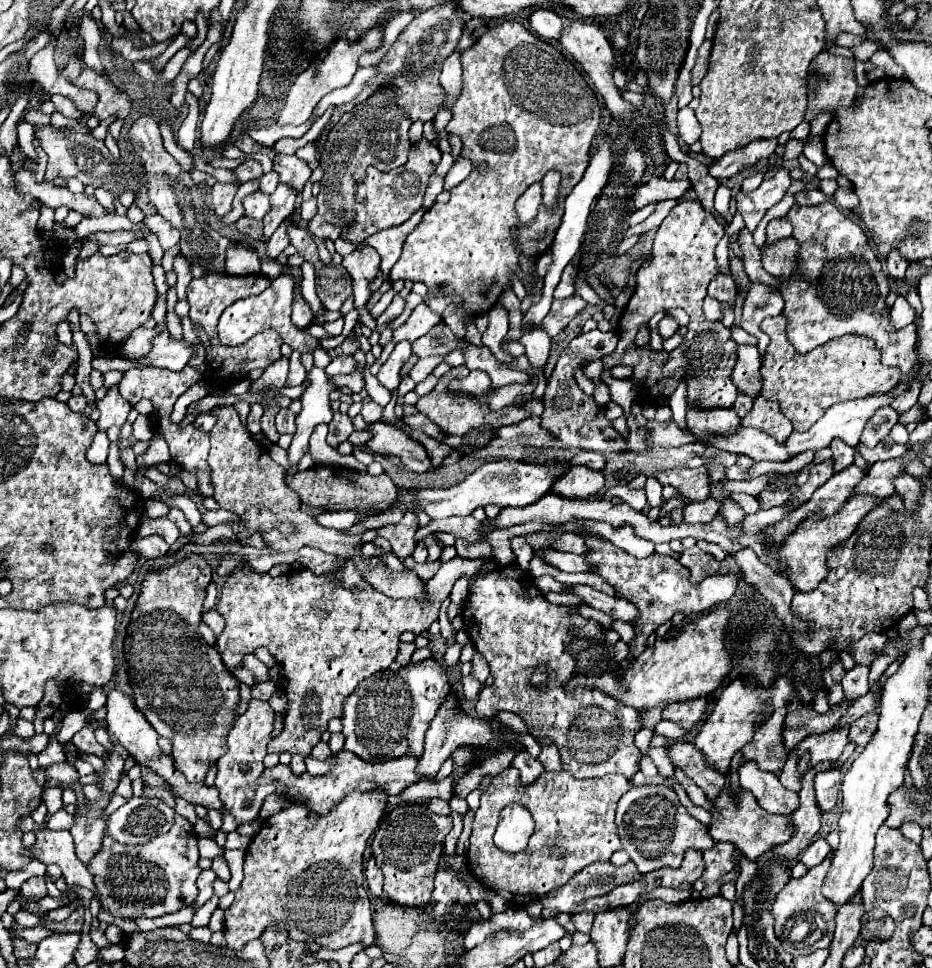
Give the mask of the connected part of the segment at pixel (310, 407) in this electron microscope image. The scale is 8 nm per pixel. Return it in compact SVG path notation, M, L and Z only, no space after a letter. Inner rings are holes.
M313 367L307 373L307 377L305 377L305 389L301 393L303 409L297 415L297 431L295 431L293 443L289 447L291 469L287 471L287 475L297 471L295 465L307 453L307 449L309 449L309 437L311 437L315 425L329 423L333 419L333 409L331 409L331 401L329 401L329 393L333 389L335 389L335 385L331 383L331 379L325 373L325 369Z

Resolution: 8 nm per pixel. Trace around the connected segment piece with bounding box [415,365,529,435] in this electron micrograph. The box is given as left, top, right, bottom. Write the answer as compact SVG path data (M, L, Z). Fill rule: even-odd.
M459 365L459 367L451 367L449 373L445 373L443 377L439 377L437 385L433 387L431 393L419 397L419 401L415 403L415 409L425 413L433 423L437 423L447 435L465 435L469 429L473 427L485 427L485 425L495 425L495 427L501 427L501 425L511 425L511 423L519 423L523 419L529 417L527 411L523 411L523 407L507 407L507 417L503 417L503 411L489 411L489 407L485 403L477 403L475 399L469 399L469 397L463 397L463 395L451 395L447 391L447 383L453 379L453 377L465 377L469 373L469 369L465 365Z

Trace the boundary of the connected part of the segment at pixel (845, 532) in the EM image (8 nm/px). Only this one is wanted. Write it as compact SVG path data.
M899 493L887 499L871 495L855 495L839 513L825 519L809 519L809 523L805 523L801 531L793 531L793 535L785 539L785 549L779 551L779 561L785 577L793 583L797 591L811 591L817 587L817 583L821 583L821 579L825 579L825 575L829 573L827 553L833 551L839 543L845 543L845 539L849 539L849 535L853 535L853 531L857 529L857 523L861 523L865 515L873 511L873 507L877 507L877 503L889 503L895 511L903 511L903 497Z

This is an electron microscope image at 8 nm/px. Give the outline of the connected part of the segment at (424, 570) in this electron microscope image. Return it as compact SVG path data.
M412 557L405 561L406 566L413 571L416 571L418 577L425 583L431 579L442 565L440 559L433 562L426 562L424 564L415 563Z

